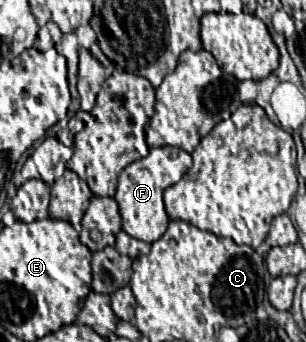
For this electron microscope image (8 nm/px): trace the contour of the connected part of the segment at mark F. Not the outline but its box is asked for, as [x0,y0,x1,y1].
[115,146,191,242]

